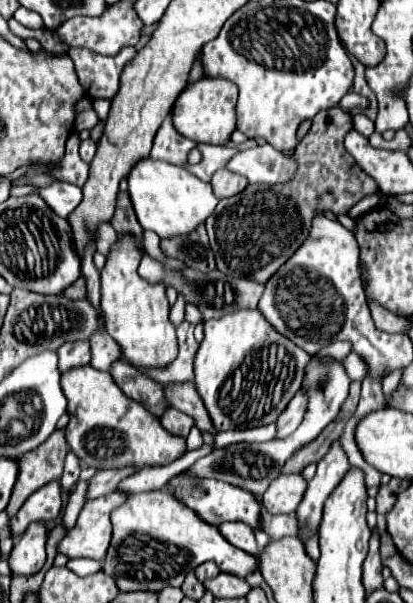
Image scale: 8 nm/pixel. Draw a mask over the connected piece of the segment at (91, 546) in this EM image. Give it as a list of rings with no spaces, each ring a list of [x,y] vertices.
[[[115,489],[83,505],[75,527],[59,543],[59,551],[71,559],[91,557],[103,561],[111,543],[111,511],[119,507],[123,499],[127,499],[127,493]]]

